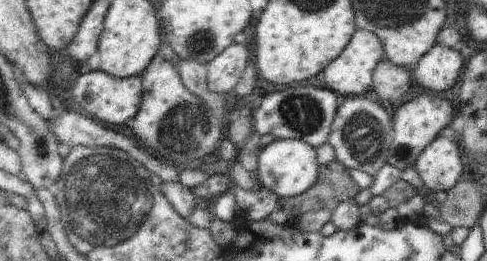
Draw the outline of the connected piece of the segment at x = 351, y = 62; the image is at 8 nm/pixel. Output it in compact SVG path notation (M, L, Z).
M357 29L348 46L336 60L333 60L316 76L306 79L304 82L300 82L300 84L302 84L302 87L320 87L335 93L339 92L345 97L360 97L360 94L364 94L372 87L375 68L380 61L384 60L384 56L382 41L376 34L372 34L369 30Z

